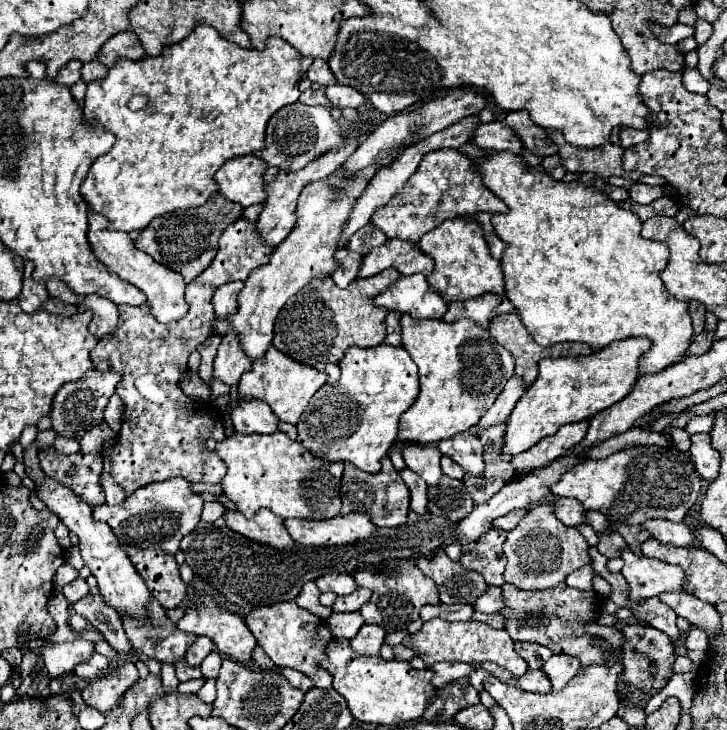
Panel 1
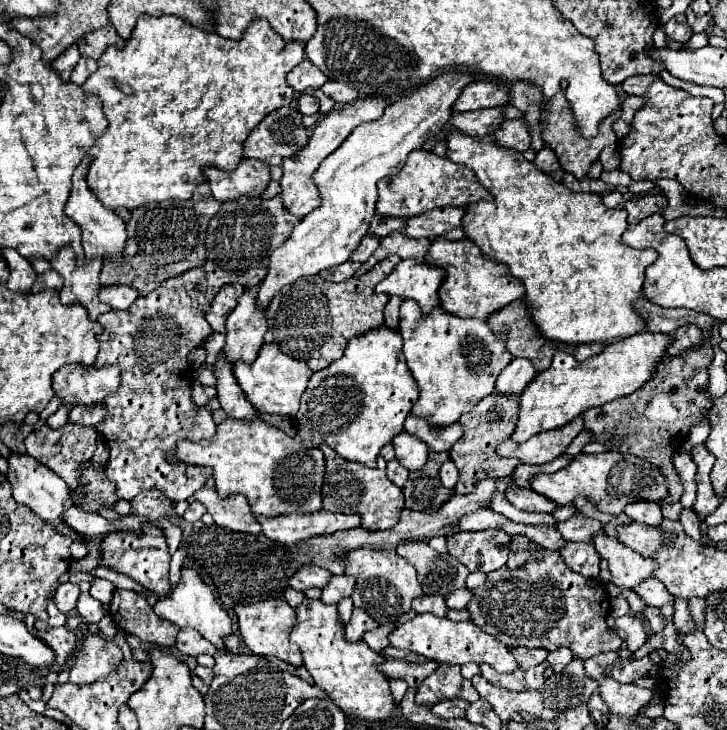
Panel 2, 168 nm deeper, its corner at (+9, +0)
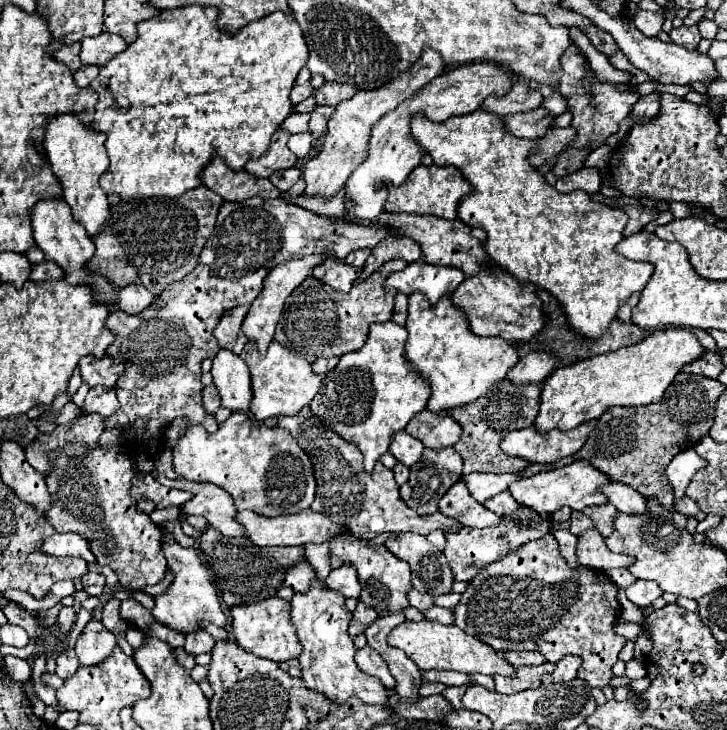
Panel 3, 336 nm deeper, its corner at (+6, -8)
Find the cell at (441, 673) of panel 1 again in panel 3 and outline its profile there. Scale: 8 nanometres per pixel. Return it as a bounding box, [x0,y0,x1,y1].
[355,646,395,690]

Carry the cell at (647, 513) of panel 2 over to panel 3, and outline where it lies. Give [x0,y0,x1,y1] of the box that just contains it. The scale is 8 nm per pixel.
[601,482,647,514]

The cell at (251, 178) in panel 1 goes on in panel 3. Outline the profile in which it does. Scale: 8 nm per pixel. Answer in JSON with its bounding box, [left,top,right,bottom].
[201,158,279,202]

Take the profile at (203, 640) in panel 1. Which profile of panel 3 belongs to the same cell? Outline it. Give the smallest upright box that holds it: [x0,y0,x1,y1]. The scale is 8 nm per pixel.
[185,630,215,654]

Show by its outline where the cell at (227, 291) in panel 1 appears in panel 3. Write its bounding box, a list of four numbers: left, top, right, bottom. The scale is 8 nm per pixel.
[213,306,249,354]

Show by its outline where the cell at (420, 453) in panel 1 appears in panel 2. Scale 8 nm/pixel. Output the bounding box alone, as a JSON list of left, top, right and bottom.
[392,432,428,470]

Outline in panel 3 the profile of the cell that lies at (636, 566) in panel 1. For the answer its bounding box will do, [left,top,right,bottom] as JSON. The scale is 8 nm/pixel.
[577,528,633,570]

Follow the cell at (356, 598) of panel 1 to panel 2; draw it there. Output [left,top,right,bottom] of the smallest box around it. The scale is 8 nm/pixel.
[320,576,356,604]

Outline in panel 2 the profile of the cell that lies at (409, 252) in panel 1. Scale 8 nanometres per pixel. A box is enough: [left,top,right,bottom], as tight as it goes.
[354,232,432,278]

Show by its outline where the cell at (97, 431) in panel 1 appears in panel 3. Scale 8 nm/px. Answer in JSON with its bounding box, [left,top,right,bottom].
[81,386,117,418]

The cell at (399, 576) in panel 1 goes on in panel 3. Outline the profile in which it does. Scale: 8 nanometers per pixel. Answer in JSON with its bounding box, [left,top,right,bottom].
[331,528,411,616]

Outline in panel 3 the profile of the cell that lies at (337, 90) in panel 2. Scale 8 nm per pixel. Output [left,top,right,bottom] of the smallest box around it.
[315,82,355,106]

